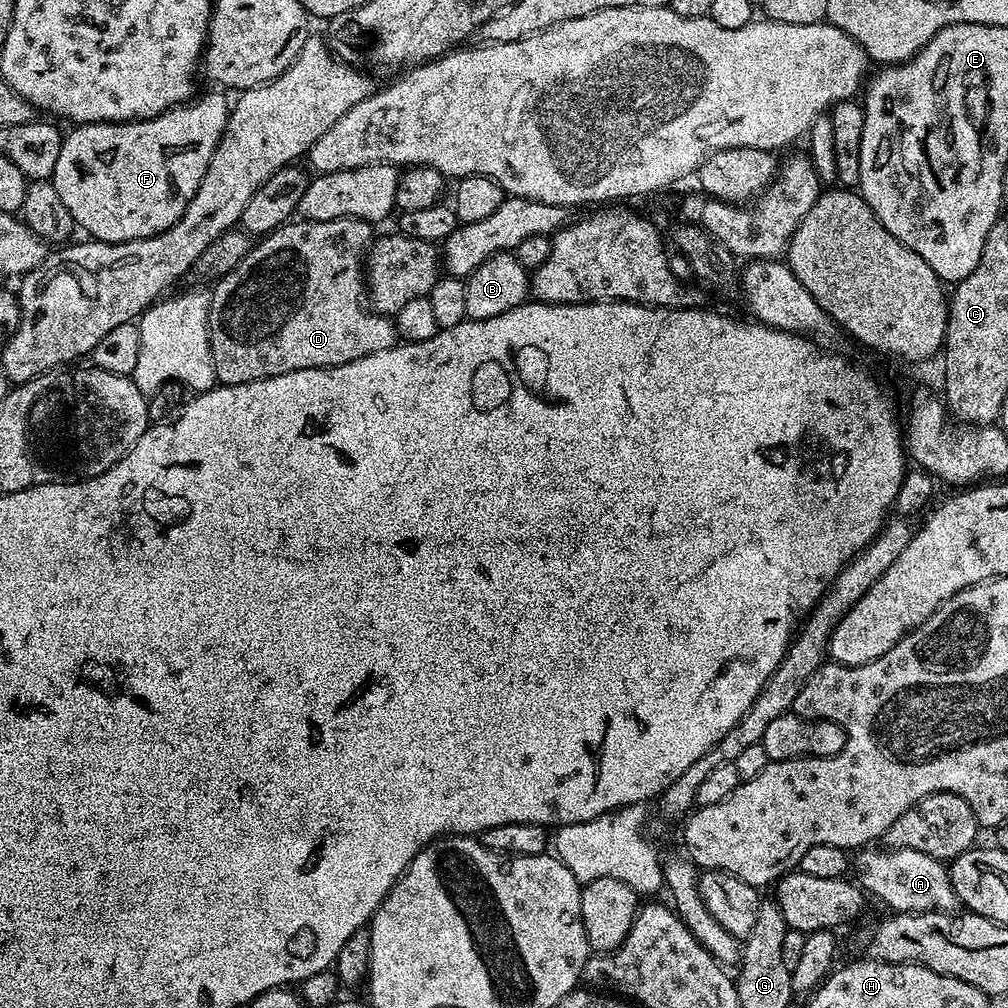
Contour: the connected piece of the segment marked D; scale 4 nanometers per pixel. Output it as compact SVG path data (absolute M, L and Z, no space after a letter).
M355 216L334 218L333 220L297 219L295 222L283 224L281 228L276 228L273 232L268 233L257 243L260 244L257 248L256 245L249 247L246 255L240 259L240 264L231 268L228 273L215 281L216 289L211 289L212 301L208 307L208 337L210 338L210 350L212 351L216 378L221 385L249 384L266 378L274 378L278 374L290 374L294 370L342 366L346 362L366 358L366 354L374 354L378 350L392 348L398 343L395 323L389 317L373 312L366 303L366 276L362 271L362 261L374 240L372 228L373 225L369 221L361 220Z

